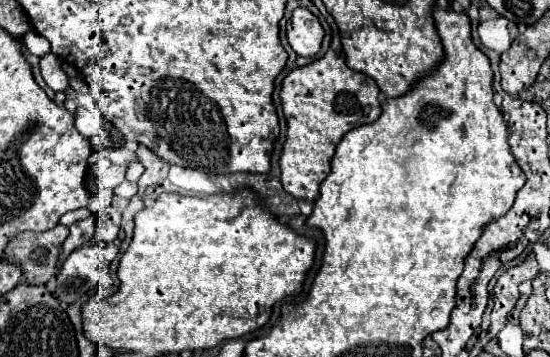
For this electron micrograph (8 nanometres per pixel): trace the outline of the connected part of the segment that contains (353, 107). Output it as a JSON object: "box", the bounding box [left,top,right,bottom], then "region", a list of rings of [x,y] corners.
{"box":[280,41,382,201],"region":[[[334,41],[324,57],[294,69],[282,83],[280,99],[288,121],[288,133],[280,157],[280,181],[282,187],[300,201],[314,201],[318,197],[342,135],[362,123],[372,123],[382,111],[376,81],[364,73],[352,71],[340,53],[340,47],[342,45]]]}

